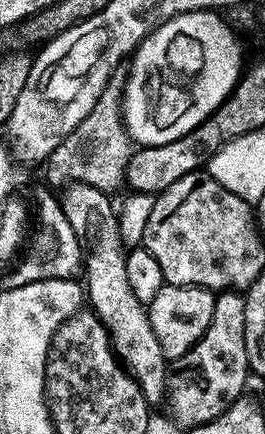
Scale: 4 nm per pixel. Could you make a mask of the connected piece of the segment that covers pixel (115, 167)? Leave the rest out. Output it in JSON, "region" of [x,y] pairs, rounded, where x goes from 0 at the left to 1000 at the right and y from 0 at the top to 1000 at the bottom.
{"region":[[[483,145],[426,154],[389,217],[374,217],[374,235],[358,235],[358,253],[343,253],[343,263],[328,263],[328,272],[313,272],[291,297],[230,329],[230,353],[211,362],[223,394],[264,396],[309,424],[370,429],[411,429],[396,424],[426,424],[468,408],[487,389],[487,364],[509,348],[506,325],[472,297],[472,272],[457,265],[457,230],[472,224],[483,180]]]}

